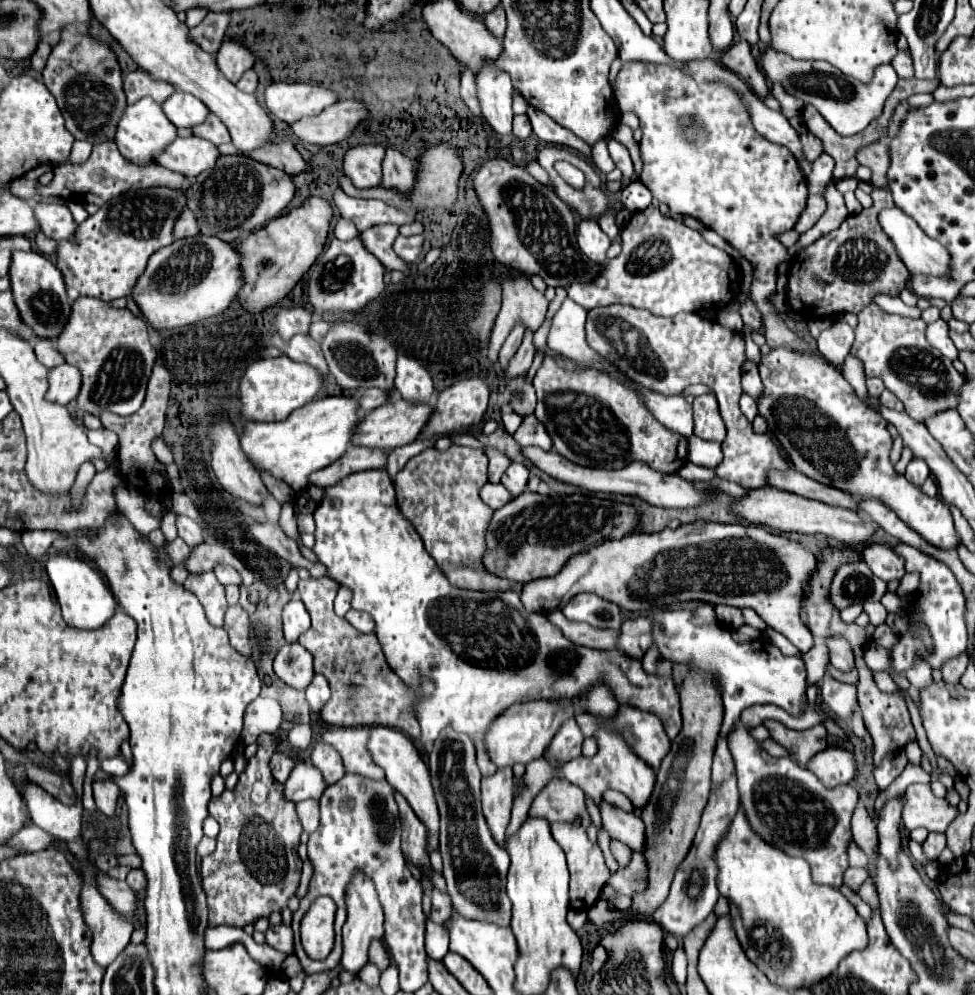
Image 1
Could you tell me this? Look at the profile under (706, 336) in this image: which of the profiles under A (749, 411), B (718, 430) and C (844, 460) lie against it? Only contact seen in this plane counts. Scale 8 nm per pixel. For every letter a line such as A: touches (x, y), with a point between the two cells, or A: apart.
A: touches (741, 410)
B: touches (720, 415)
C: touches (781, 448)

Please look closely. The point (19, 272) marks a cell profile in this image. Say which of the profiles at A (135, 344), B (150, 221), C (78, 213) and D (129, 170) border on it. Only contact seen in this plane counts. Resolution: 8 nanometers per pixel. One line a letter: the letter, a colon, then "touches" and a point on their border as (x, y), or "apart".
A: touches (66, 323)
B: touches (62, 278)
C: apart
D: apart

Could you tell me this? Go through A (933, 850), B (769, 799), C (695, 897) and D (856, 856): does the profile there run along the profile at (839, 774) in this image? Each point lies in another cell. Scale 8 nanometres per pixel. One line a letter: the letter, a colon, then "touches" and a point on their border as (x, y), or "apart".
A: apart
B: touches (822, 782)
C: apart
D: apart

